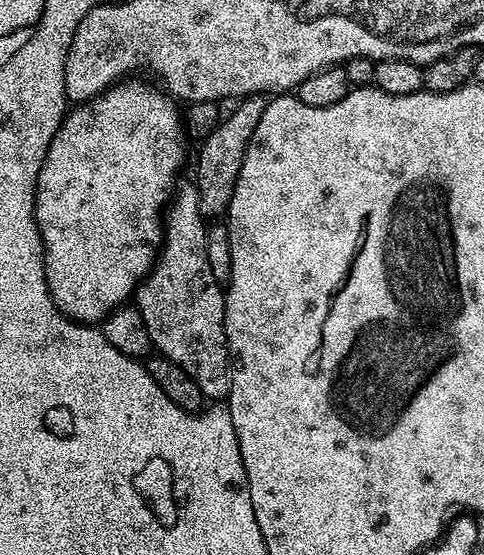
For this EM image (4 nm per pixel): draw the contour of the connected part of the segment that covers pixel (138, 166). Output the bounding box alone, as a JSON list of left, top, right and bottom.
[36,78,186,326]

